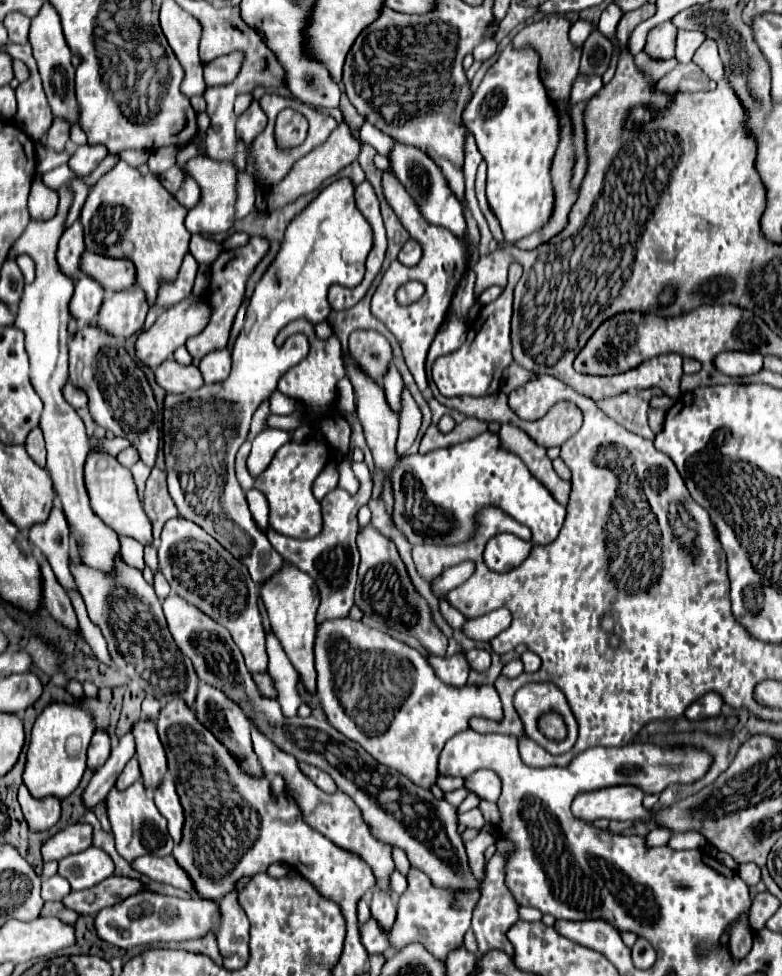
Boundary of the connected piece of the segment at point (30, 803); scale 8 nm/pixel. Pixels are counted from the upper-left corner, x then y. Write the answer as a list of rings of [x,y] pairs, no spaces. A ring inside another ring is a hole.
[[[20,786],[18,802],[22,806],[22,814],[28,822],[30,832],[44,832],[50,830],[60,820],[60,800],[58,798],[46,798],[36,800],[30,796],[26,786]]]

